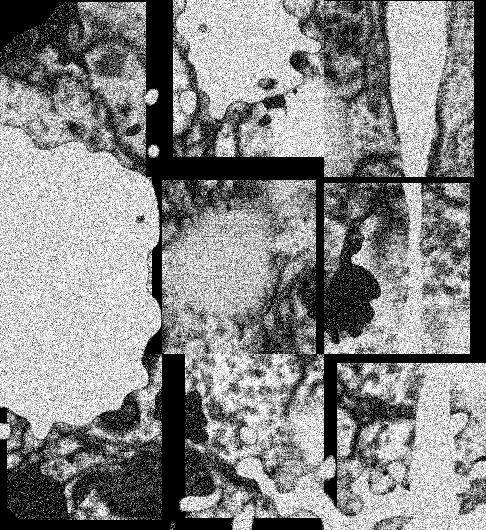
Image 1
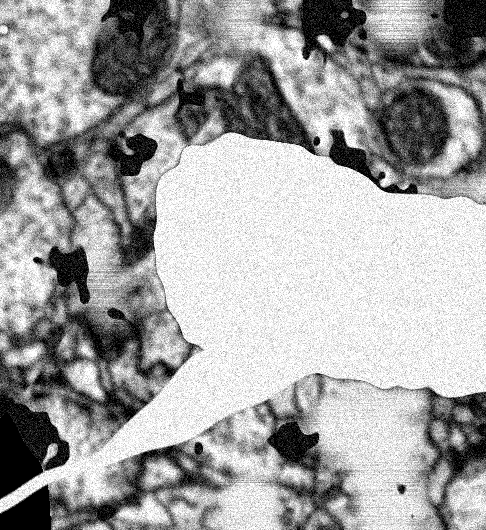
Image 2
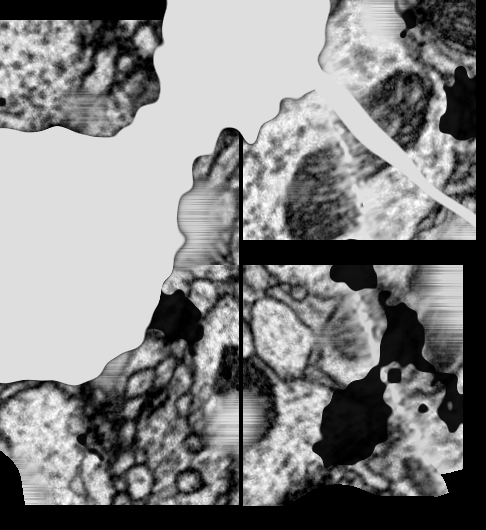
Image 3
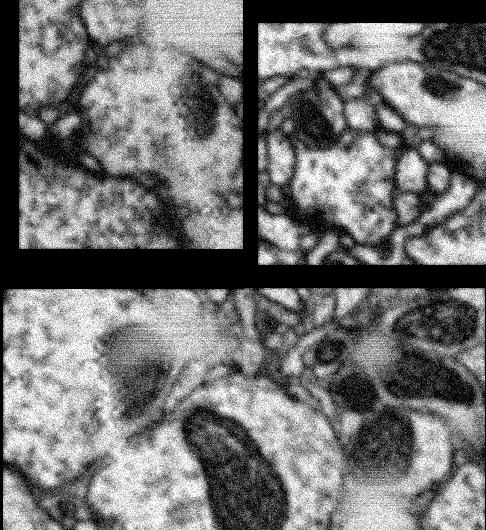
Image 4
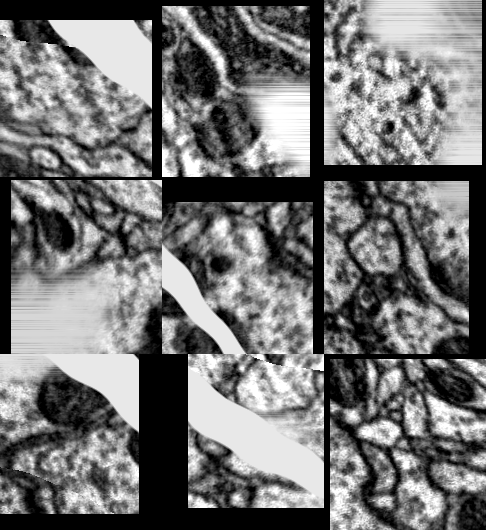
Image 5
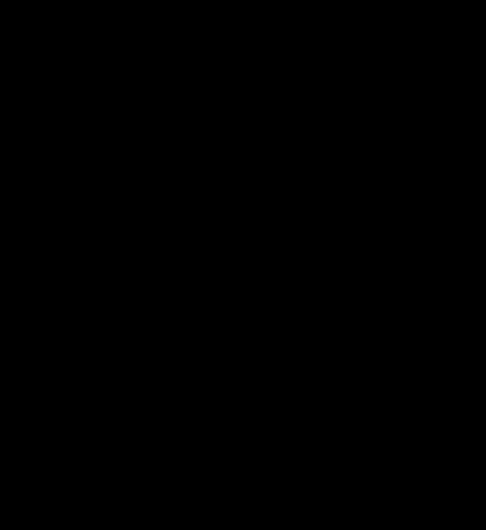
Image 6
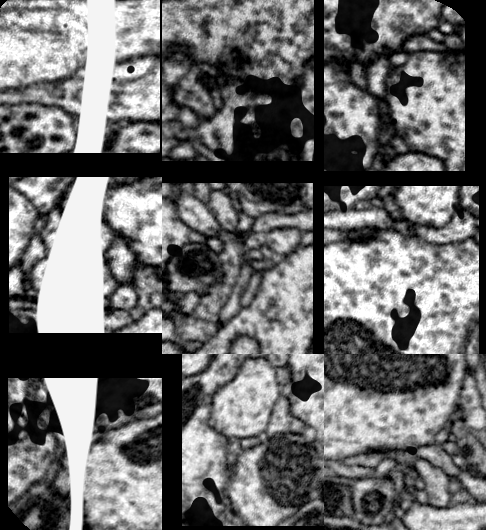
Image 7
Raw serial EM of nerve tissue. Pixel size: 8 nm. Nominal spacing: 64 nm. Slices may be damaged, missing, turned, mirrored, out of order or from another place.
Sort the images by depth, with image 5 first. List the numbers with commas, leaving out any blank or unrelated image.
5, 1, 7, 4, 3, 2

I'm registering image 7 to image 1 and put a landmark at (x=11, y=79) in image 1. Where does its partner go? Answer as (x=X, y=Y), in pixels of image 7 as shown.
(x=102, y=505)

